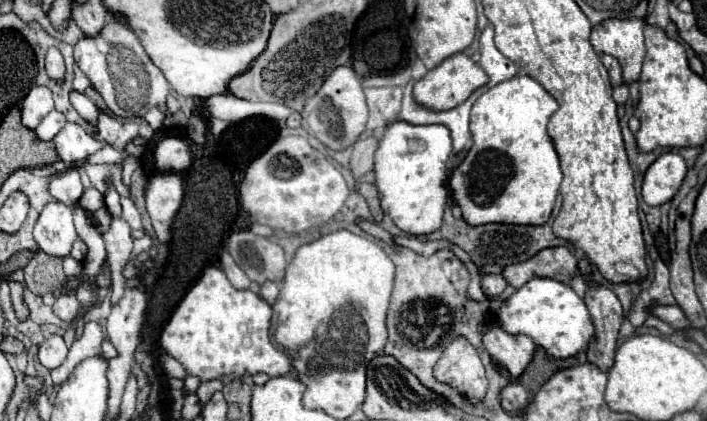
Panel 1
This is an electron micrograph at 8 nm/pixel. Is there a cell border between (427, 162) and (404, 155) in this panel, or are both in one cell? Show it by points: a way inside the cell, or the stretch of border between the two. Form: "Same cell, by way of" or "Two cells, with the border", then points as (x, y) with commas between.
Same cell, by way of (414, 162), (406, 162)

